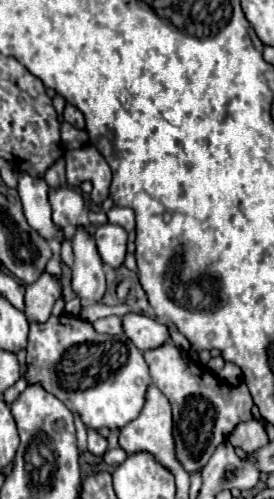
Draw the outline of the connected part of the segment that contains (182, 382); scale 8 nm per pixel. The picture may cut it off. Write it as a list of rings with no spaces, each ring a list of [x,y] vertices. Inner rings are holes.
[[[172,342],[164,348],[144,352],[144,360],[150,366],[152,382],[170,400],[174,414],[174,446],[176,458],[188,474],[202,470],[214,450],[228,438],[236,424],[252,418],[252,396],[246,384],[228,386],[220,380],[206,380],[202,368],[194,364],[184,352],[180,352]]]

